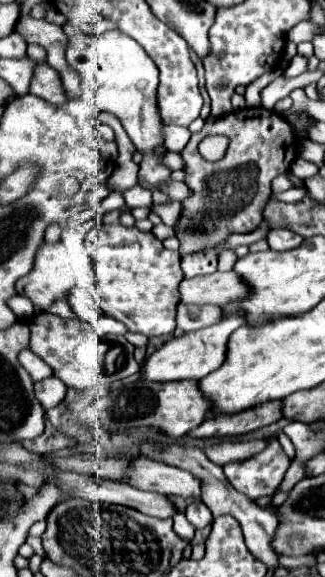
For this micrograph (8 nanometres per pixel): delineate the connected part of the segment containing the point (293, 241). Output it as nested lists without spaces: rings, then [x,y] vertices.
[[[279,228],[279,230],[271,230],[271,232],[267,234],[267,242],[269,242],[271,250],[283,252],[283,250],[293,250],[293,248],[297,248],[297,246],[303,242],[303,236],[291,232],[291,230],[287,230],[287,228]]]

